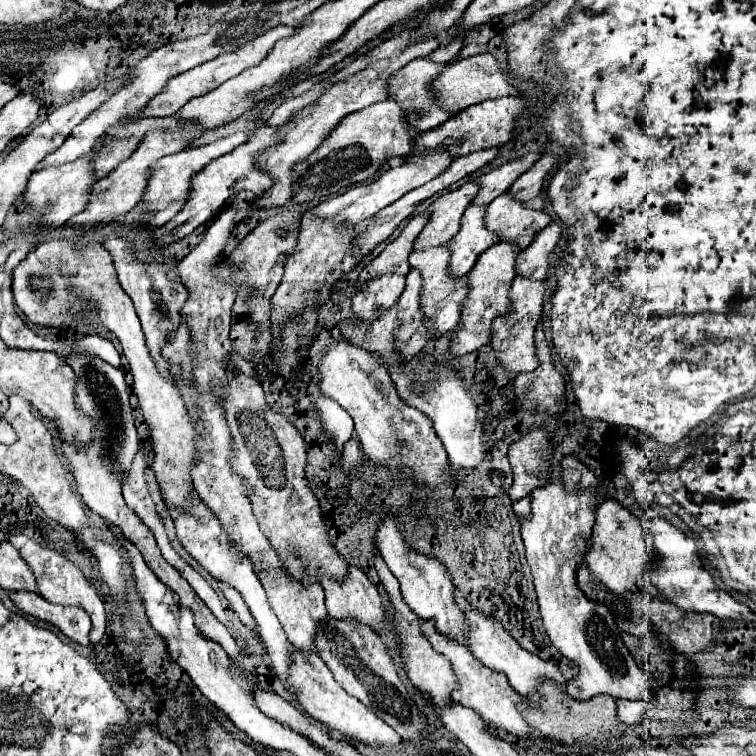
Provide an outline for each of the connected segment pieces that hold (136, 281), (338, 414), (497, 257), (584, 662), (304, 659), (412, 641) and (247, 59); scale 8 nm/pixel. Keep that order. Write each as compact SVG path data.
M112 235L104 241L104 247L108 249L108 253L112 253L114 257L114 265L116 265L116 273L118 273L118 281L120 281L120 287L124 289L124 293L128 293L128 297L134 301L134 309L138 313L138 319L142 323L142 331L144 331L144 337L146 337L146 345L152 353L152 359L156 361L156 369L160 369L160 373L164 373L164 377L168 377L170 381L174 381L172 373L168 373L168 361L162 361L162 353L160 349L168 343L168 333L172 333L172 329L176 329L176 325L180 323L180 315L178 315L178 309L184 305L186 297L188 297L188 291L184 287L182 293L178 295L176 289L176 281L170 279L166 273L160 271L158 265L154 263L144 263L140 259L136 259L128 249L126 249L126 243Z
M320 395L316 401L314 401L314 407L322 419L322 427L324 431L332 437L334 445L338 451L342 451L344 443L352 437L354 433L354 423L352 423L352 417L332 399Z
M500 243L492 245L492 249L486 249L478 261L476 267L470 269L468 273L468 301L464 301L464 309L460 309L460 321L456 327L456 341L452 341L452 355L466 355L472 353L484 345L488 345L492 329L490 323L494 317L508 313L510 309L510 285L512 279L516 277L514 263L518 257L520 249L514 243Z
M562 455L554 457L554 469L550 475L548 485L538 487L530 493L532 497L532 517L528 521L520 521L522 523L522 539L524 539L524 547L526 547L526 559L528 565L532 569L532 577L534 577L534 585L536 585L536 593L538 593L538 605L540 605L540 613L544 619L544 627L546 633L552 641L552 645L564 655L570 657L580 673L576 679L568 681L568 695L578 699L578 701L586 701L588 697L594 695L610 695L614 699L640 699L644 687L648 685L650 677L646 675L638 675L644 673L636 661L632 659L632 655L628 653L620 629L616 625L614 615L610 613L610 609L604 603L596 603L596 601L588 601L588 597L584 597L584 593L578 589L576 585L576 565L580 565L580 553L584 553L584 545L580 545L580 537L590 537L592 535L592 525L594 525L594 507L600 501L600 491L594 489L586 489L586 491L578 491L572 493L568 489L562 487L562 477L560 477L560 467L556 463L560 463Z
M292 649L292 669L288 675L288 681L292 681L292 689L296 689L296 699L304 707L304 711L328 725L334 731L340 731L346 739L358 739L366 745L402 745L400 735L390 729L376 713L372 713L368 707L364 707L356 697L350 697L332 677L326 663L318 657L318 653L300 653L300 649Z
M374 551L374 569L378 571L380 583L384 585L386 593L388 593L388 599L390 599L390 603L392 603L392 607L394 607L396 627L398 627L398 635L400 635L400 639L398 639L400 657L402 657L402 665L404 665L404 669L406 669L406 675L410 677L410 683L412 683L416 689L426 691L436 705L442 705L442 707L448 705L450 699L452 699L452 697L450 697L450 691L456 689L456 677L454 677L454 673L452 673L452 667L450 667L448 659L442 657L440 653L436 653L436 651L432 649L432 645L426 641L426 637L422 635L422 631L420 631L420 621L418 621L416 613L412 613L412 609L408 609L408 605L404 603L404 599L402 599L402 595L400 595L400 585L398 585L396 577L390 573L388 565L384 563L384 559L380 557L378 551Z
M280 25L280 29L272 29L272 31L264 33L264 37L256 37L256 41L248 41L248 45L242 45L240 49L236 49L236 53L224 53L224 57L216 57L212 61L206 61L204 65L194 67L188 73L180 73L180 77L172 77L172 81L168 81L168 85L152 101L148 101L148 105L144 107L144 109L148 109L148 117L150 115L168 117L168 115L176 113L176 109L182 109L190 99L200 97L202 93L210 93L212 89L220 87L224 81L232 79L234 75L242 73L244 69L258 65L270 53L270 49L274 47L274 43L280 37L290 37L294 31L296 29L288 29L288 25Z

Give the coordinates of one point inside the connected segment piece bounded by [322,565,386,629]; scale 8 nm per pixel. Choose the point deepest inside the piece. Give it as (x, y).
(357, 598)

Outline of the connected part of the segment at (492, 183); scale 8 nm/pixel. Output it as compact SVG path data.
M528 153L516 161L510 161L502 167L492 169L490 173L484 173L476 179L476 183L480 185L478 195L472 199L472 205L488 205L492 203L498 195L506 193L510 189L510 185L524 173L528 171L536 161L538 161L540 153Z

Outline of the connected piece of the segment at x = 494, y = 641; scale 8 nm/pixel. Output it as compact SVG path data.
M454 589L454 597L456 597L456 605L464 613L464 617L468 617L468 645L466 647L474 653L474 657L478 661L482 661L484 665L488 665L490 669L506 673L506 677L508 677L508 681L510 681L510 685L512 685L514 691L518 691L522 697L528 697L528 695L532 695L536 691L536 685L542 679L552 679L556 683L566 685L566 679L562 677L562 673L560 673L560 669L558 669L556 663L544 661L544 659L528 653L526 649L522 649L518 645L518 641L502 627L500 621L496 621L494 617L486 617L476 607L472 607L458 589Z

